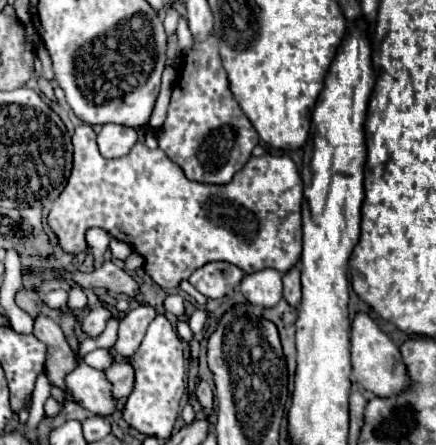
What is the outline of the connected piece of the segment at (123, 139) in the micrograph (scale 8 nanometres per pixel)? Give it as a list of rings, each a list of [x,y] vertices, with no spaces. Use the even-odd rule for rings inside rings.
[[[107,123],[97,135],[97,145],[99,145],[101,155],[109,159],[127,155],[135,143],[137,143],[137,131],[123,125]]]

